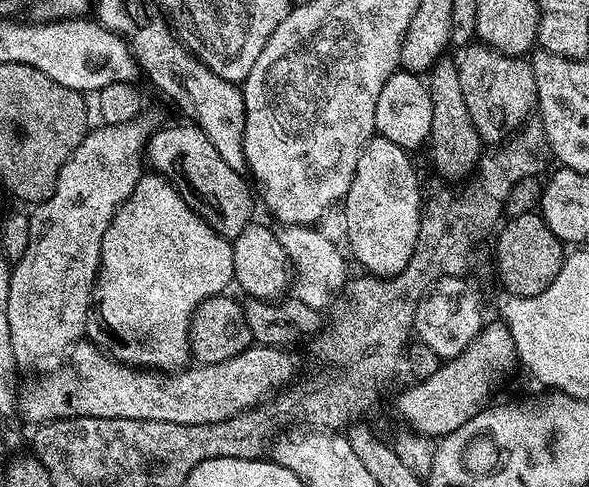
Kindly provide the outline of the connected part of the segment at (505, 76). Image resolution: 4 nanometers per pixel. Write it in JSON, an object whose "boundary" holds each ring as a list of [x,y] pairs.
{"boundary":[[[481,43],[467,45],[459,57],[462,58],[457,58],[456,64],[460,91],[464,91],[464,103],[478,136],[486,143],[507,140],[535,112],[536,79],[533,64],[522,57],[509,57],[489,49]]]}

